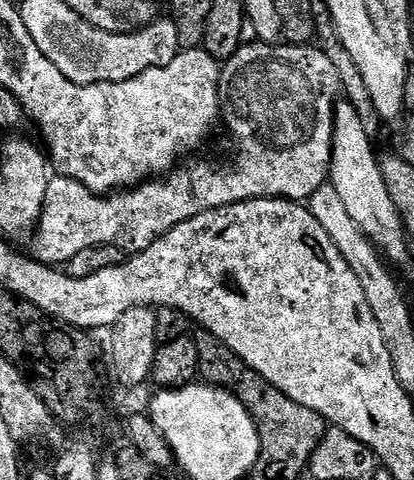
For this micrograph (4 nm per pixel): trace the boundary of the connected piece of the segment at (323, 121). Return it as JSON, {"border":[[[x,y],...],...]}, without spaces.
{"border":[[[257,40],[241,46],[235,56],[227,59],[226,65],[222,70],[222,94],[226,99],[226,122],[228,118],[228,130],[232,133],[233,140],[236,141],[237,154],[237,158],[232,158],[229,162],[207,162],[206,159],[200,158],[201,156],[196,156],[187,164],[184,164],[189,164],[189,166],[181,165],[179,168],[171,171],[167,175],[166,180],[149,180],[141,182],[135,188],[129,188],[123,192],[109,192],[105,195],[95,194],[86,184],[82,184],[73,178],[53,177],[50,184],[50,192],[48,193],[48,205],[44,207],[44,215],[40,217],[40,225],[38,227],[40,243],[37,244],[36,251],[34,251],[36,261],[49,264],[67,264],[71,258],[78,256],[78,252],[86,252],[95,246],[115,246],[121,252],[142,252],[146,248],[153,246],[162,236],[166,236],[166,232],[170,232],[170,228],[174,228],[178,224],[182,224],[207,210],[217,210],[223,206],[238,204],[251,198],[287,198],[299,203],[312,198],[314,192],[318,192],[318,188],[322,188],[329,181],[332,173],[332,134],[336,131],[336,107],[338,99],[341,97],[341,95],[339,96],[340,70],[336,67],[335,60],[326,51],[319,50],[318,47],[319,45],[316,44],[294,46]]]}

